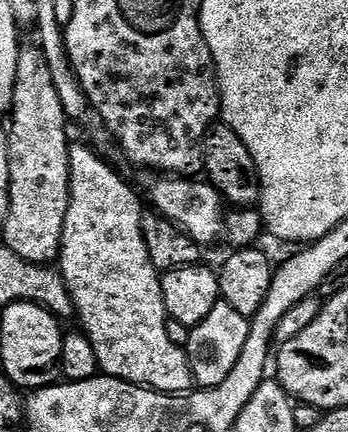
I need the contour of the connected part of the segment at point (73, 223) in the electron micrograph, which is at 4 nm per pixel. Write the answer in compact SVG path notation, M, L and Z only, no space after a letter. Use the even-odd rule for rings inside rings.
M73 143L68 153L70 206L66 210L58 271L72 295L76 316L81 324L79 327L94 346L94 354L98 354L100 372L115 380L150 388L153 392L187 394L193 391L194 381L188 353L184 348L174 346L174 342L170 342L170 334L166 334L170 317L164 309L161 273L156 271L154 262L150 262L150 254L146 250L142 230L145 209L140 209L140 200L135 190L94 149Z

